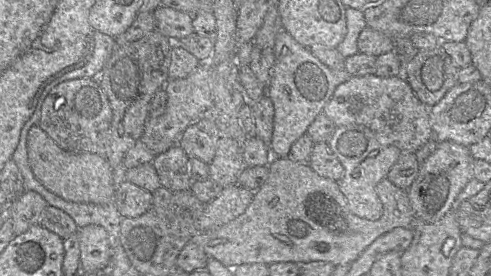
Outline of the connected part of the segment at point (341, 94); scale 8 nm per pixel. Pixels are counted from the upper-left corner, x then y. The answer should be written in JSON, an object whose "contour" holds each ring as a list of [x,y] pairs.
{"contour":[[[374,74],[350,77],[346,82],[336,87],[332,97],[324,106],[322,113],[336,127],[348,124],[364,125],[370,128],[382,142],[396,146],[401,152],[416,152],[421,146],[432,139],[429,108],[419,101],[403,75],[380,77]]]}

